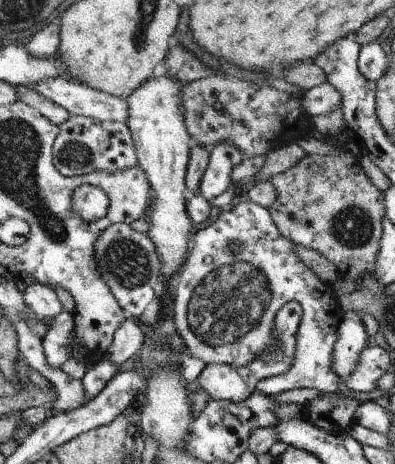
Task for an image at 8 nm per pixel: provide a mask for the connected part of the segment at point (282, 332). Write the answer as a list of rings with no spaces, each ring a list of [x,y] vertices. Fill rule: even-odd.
[[[290,301],[282,305],[277,312],[277,317],[275,317],[275,329],[277,329],[277,345],[275,347],[271,347],[269,351],[261,353],[259,357],[255,357],[246,366],[237,367],[219,363],[206,365],[201,375],[196,379],[198,386],[211,396],[211,400],[227,400],[237,403],[247,399],[256,389],[259,381],[289,371],[289,367],[293,365],[293,357],[295,357],[296,331],[298,330],[301,314],[302,307],[297,301]]]

